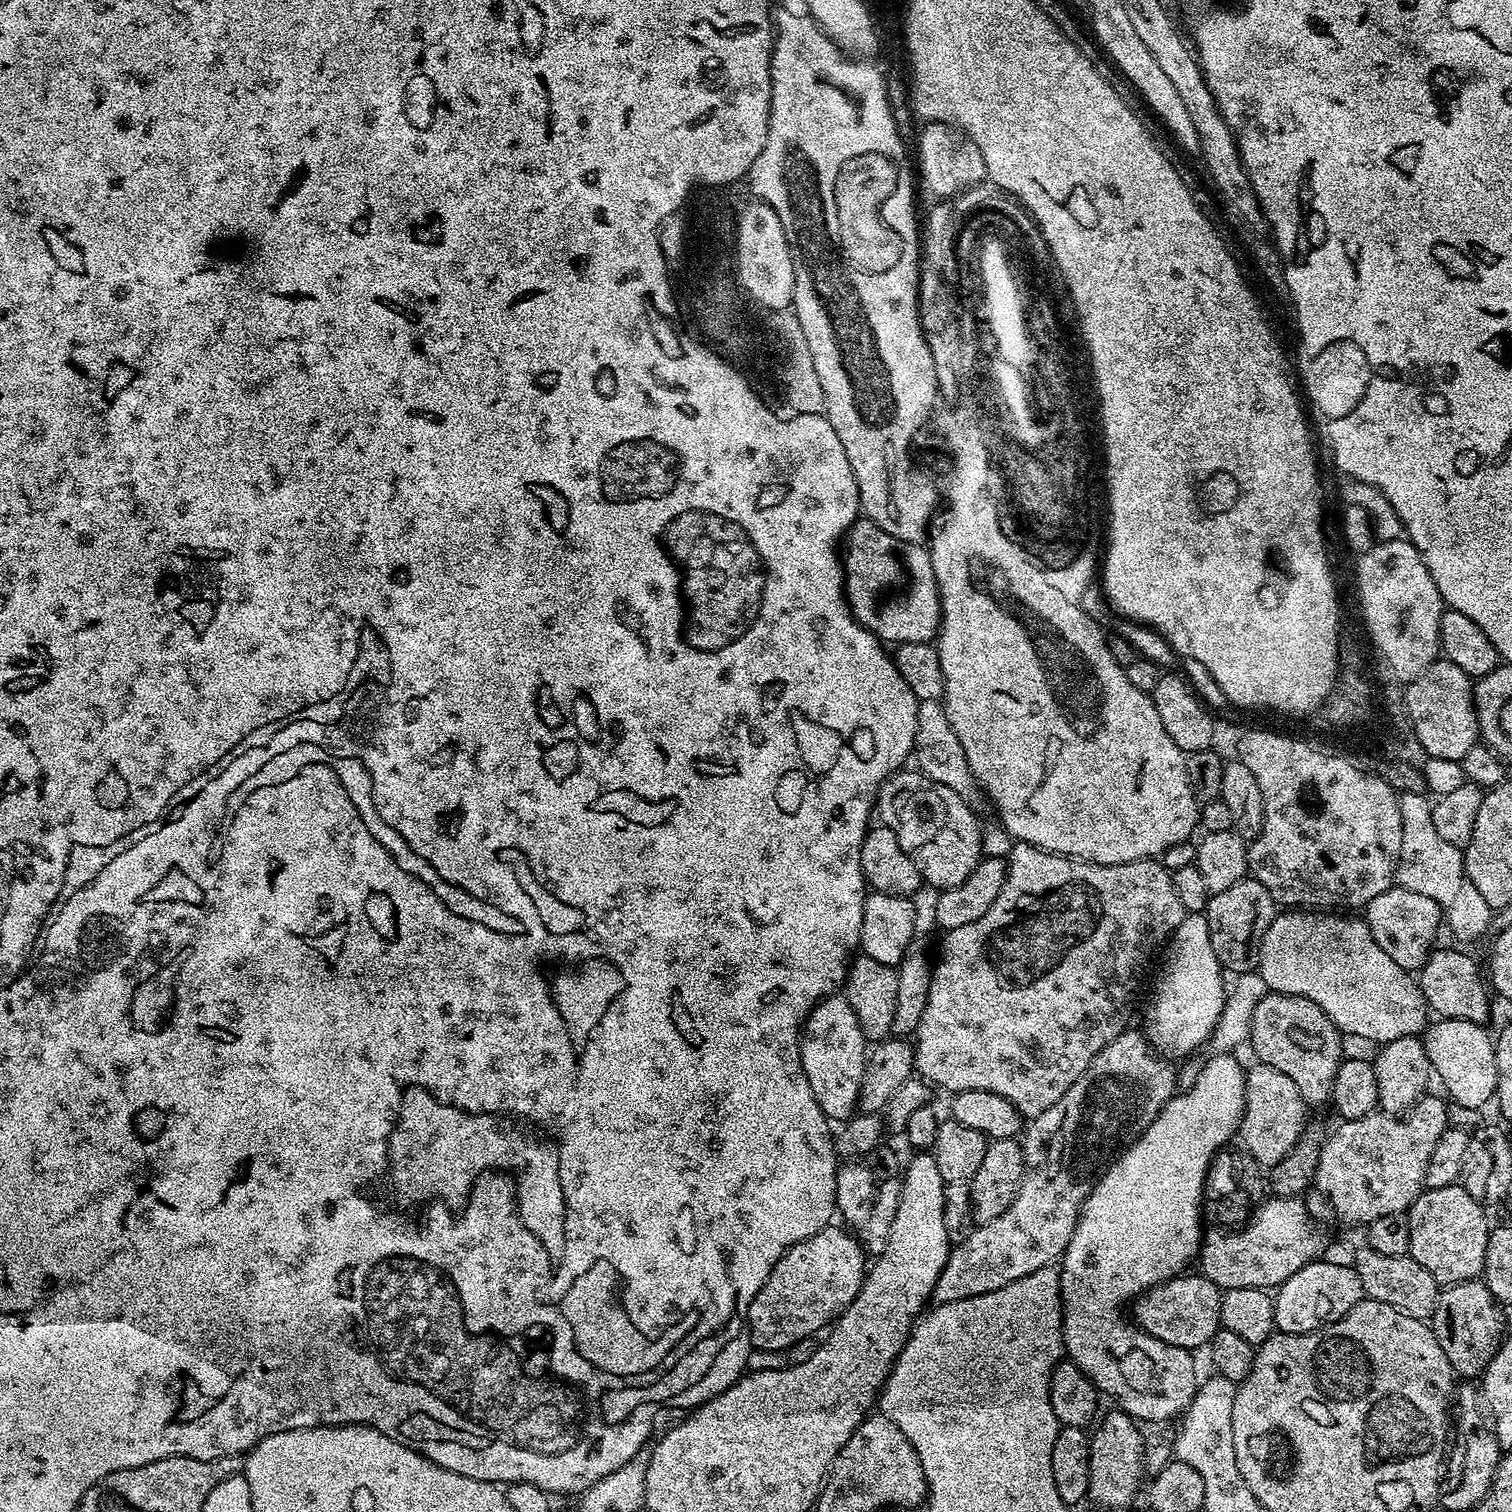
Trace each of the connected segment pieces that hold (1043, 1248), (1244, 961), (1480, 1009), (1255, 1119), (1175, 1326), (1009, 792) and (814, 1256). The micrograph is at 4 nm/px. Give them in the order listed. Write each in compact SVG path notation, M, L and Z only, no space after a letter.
M1129 1030L1118 1034L1118 1038L1114 1038L1097 1053L1086 1066L1085 1072L1058 1102L1030 1120L1022 1132L1024 1177L1014 1202L1002 1210L998 1218L985 1224L976 1224L973 1232L957 1248L955 1245L949 1251L946 1266L932 1291L933 1305L1002 1290L1010 1286L1010 1282L1018 1282L1018 1278L1026 1278L1026 1274L1034 1274L1034 1270L1055 1265L1063 1257L1070 1242L1070 1234L1074 1234L1076 1220L1080 1217L1080 1206L1092 1192L1098 1173L1109 1163L1110 1158L1117 1155L1121 1147L1120 1139L1131 1142L1141 1136L1165 1102L1172 1099L1177 1091L1176 1072L1168 1064L1171 1063L1154 1051L1143 1031Z
M1245 878L1234 886L1208 897L1206 915L1210 926L1210 946L1218 954L1221 969L1229 973L1251 972L1259 965L1262 938L1278 914L1278 905L1262 882Z
M1437 947L1418 970L1418 983L1424 995L1424 1001L1437 1017L1446 1020L1465 1020L1482 1025L1489 1023L1490 988L1482 975L1481 965L1479 968L1466 953L1459 952L1456 948Z
M1259 1062L1253 1065L1253 1068L1247 1069L1244 1078L1244 1117L1240 1120L1238 1140L1244 1143L1243 1151L1251 1156L1257 1165L1271 1166L1282 1162L1282 1158L1290 1154L1290 1146L1298 1142L1300 1131L1304 1129L1306 1123L1306 1115L1304 1116L1306 1105L1302 1094L1298 1094L1298 1086L1294 1086L1294 1082L1290 1082L1290 1078L1282 1074L1282 1070L1274 1070L1268 1064Z
M1181 1274L1165 1284L1155 1284L1153 1288L1136 1297L1130 1308L1130 1316L1136 1327L1146 1334L1170 1346L1197 1350L1203 1344L1204 1347L1211 1345L1214 1334L1222 1327L1222 1289L1203 1274L1188 1275Z
M973 458L973 459L971 459L971 460L963 460L963 461L962 461L962 462L958 462L958 463L956 463L956 464L954 464L954 471L956 471L956 473L954 473L954 474L953 474L953 476L952 476L952 485L950 485L950 486L949 486L949 488L948 488L948 492L947 492L947 488L946 488L946 500L949 500L949 502L950 502L950 503L952 503L952 505L950 505L950 506L949 506L949 508L948 508L948 509L946 509L946 510L945 510L945 512L944 512L944 517L942 517L942 516L943 516L943 512L942 512L942 515L941 515L941 516L940 516L940 517L939 517L939 520L940 520L940 519L941 519L941 520L940 520L940 525L938 525L938 524L939 524L939 520L938 520L938 523L937 523L937 524L936 524L936 525L935 525L935 527L933 527L933 528L932 528L932 529L931 529L931 532L930 532L930 541L931 541L931 540L932 540L932 544L931 544L931 543L930 543L930 551L931 551L931 554L932 554L932 577L934 577L934 578L935 578L935 579L936 579L936 591L937 591L937 592L939 592L939 593L940 593L940 630L939 630L939 633L938 633L938 639L937 639L937 640L936 640L936 641L935 641L935 646L936 646L936 653L937 653L937 654L938 654L938 658L939 658L939 659L940 659L940 661L941 661L941 662L942 662L942 678L943 678L943 679L944 679L944 694L943 694L943 697L942 697L942 703L943 703L943 705L944 705L944 713L945 713L945 714L946 714L946 718L950 718L950 726L951 726L951 727L952 727L952 729L953 729L953 730L954 730L954 734L958 734L958 742L962 742L962 750L966 750L966 762L967 762L967 763L968 763L968 765L969 765L969 766L970 766L970 770L971 770L971 771L972 771L972 775L971 775L971 779L972 779L972 780L973 780L973 781L975 781L975 780L977 780L977 782L978 782L978 783L980 783L980 784L981 784L981 786L982 786L982 787L984 787L984 788L985 788L985 790L986 790L986 791L988 791L988 796L989 796L989 798L990 798L990 799L992 799L992 804L993 804L993 806L994 806L994 807L996 807L996 812L997 812L997 814L998 814L998 815L1000 815L1000 824L1001 824L1001 825L1000 825L1000 824L999 824L999 827L1000 827L1000 828L1001 828L1001 829L1003 829L1003 831L1004 831L1004 832L1005 832L1005 833L1007 833L1007 835L1008 835L1008 836L1009 836L1009 837L1011 837L1011 839L1012 839L1012 840L1013 840L1013 841L1016 841L1016 842L1019 842L1019 843L1021 843L1021 844L1033 844L1033 846L1035 846L1035 847L1036 847L1036 848L1041 848L1041 849L1042 849L1042 850L1046 850L1046 851L1047 851L1047 852L1057 852L1057 853L1058 853L1058 855L1059 855L1059 856L1066 856L1066 857L1069 857L1069 858L1071 858L1071 859L1073 859L1073 860L1086 860L1086 861L1088 861L1088 863L1090 863L1090 864L1129 864L1129 863L1130 863L1130 862L1134 862L1134 861L1135 861L1135 860L1150 860L1150 859L1153 859L1153 858L1159 858L1159 856L1160 856L1160 855L1161 855L1161 854L1163 854L1163 852L1164 852L1164 851L1165 851L1165 850L1167 850L1167 849L1168 849L1168 848L1169 848L1169 847L1170 847L1170 846L1174 846L1174 845L1175 845L1175 844L1177 844L1177 843L1178 843L1178 842L1182 842L1182 841L1183 841L1183 840L1187 840L1187 839L1189 839L1189 837L1191 837L1191 836L1192 836L1192 835L1193 835L1193 834L1192 834L1192 833L1191 833L1191 832L1192 832L1192 831L1194 831L1194 830L1195 830L1195 831L1197 831L1197 828L1198 828L1198 801L1196 801L1196 799L1195 799L1195 798L1194 798L1194 794L1193 794L1193 793L1192 793L1192 791L1191 791L1191 790L1190 790L1190 778L1189 778L1189 777L1188 777L1188 775L1187 775L1187 774L1186 774L1186 753L1185 753L1185 752L1183 752L1183 750L1181 750L1181 748L1179 748L1179 747L1178 747L1178 746L1174 746L1174 738L1170 738L1170 734L1166 734L1166 729L1165 729L1165 728L1164 728L1164 727L1163 727L1163 726L1162 726L1162 718L1158 718L1158 710L1154 710L1154 702L1153 702L1153 701L1152 701L1152 698L1151 698L1151 695L1149 695L1149 693L1147 693L1147 692L1143 692L1143 691L1142 691L1142 690L1138 690L1138 689L1136 689L1136 688L1135 688L1135 686L1133 686L1133 685L1132 685L1132 684L1131 684L1131 683L1130 683L1130 678L1126 678L1126 674L1125 674L1125 673L1124 673L1124 665L1123 665L1123 664L1119 664L1119 663L1118 663L1118 662L1114 662L1114 654L1110 654L1110 646L1109 646L1109 645L1108 645L1108 636L1107 636L1107 635L1106 635L1106 632L1103 632L1103 630L1102 630L1102 629L1100 629L1100 624L1099 624L1099 622L1098 622L1098 621L1096 621L1096 620L1095 620L1095 618L1094 618L1094 617L1092 617L1092 615L1093 615L1093 613L1092 613L1092 612L1091 612L1091 611L1088 611L1088 610L1085 610L1085 609L1084 609L1084 608L1083 608L1083 607L1081 607L1081 608L1072 608L1072 604L1064 604L1064 600L1060 600L1060 596L1056 596L1056 592L1052 592L1052 588L1048 588L1048 584L1044 584L1044 580L1040 580L1040 572L1036 572L1036 568L1028 568L1028 560L1024 560L1024 556L1020 556L1020 550L1018 550L1018 549L1017 549L1017 548L1016 548L1016 547L1015 547L1015 546L1014 546L1014 543L1012 543L1012 542L1011 542L1011 538L1010 538L1010 536L1009 536L1009 533L1008 533L1008 532L1007 532L1007 531L1005 531L1005 529L1004 529L1004 528L1003 528L1003 530L1002 530L1002 529L1000 529L1000 524L1002 524L1002 518L1001 518L1001 517L1000 517L1000 515L998 515L998 514L997 514L997 512L996 512L996 509L995 509L995 507L994 507L994 501L993 501L993 498L991 498L991 496L990 496L990 494L986 494L986 486L985 486L985 484L984 484L984 480L983 480L983 478L984 478L984 469L983 469L983 468L982 468L982 466L981 466L981 464L980 464L980 462L979 462L979 461L978 461L978 460L977 460L977 459L974 459L974 458Z
M837 1226L823 1228L818 1234L798 1242L788 1248L784 1254L784 1264L772 1272L772 1280L768 1280L768 1288L760 1295L760 1300L752 1304L752 1325L746 1330L746 1336L752 1339L751 1347L758 1352L784 1352L791 1344L799 1342L803 1336L812 1336L819 1328L827 1329L847 1310L850 1302L858 1294L860 1285L866 1275L866 1249L855 1235L843 1232Z

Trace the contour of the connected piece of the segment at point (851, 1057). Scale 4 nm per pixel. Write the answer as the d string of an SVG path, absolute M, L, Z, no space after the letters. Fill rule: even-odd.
M847 995L825 996L808 1013L800 1034L800 1061L814 1090L814 1102L832 1122L851 1120L860 1103L860 1087L864 1064L868 1061L869 1041L858 1026L858 1014L850 1006Z

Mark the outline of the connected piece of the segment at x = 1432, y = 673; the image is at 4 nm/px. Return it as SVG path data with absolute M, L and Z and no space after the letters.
M1437 658L1430 666L1426 666L1426 670L1422 670L1422 674L1418 674L1418 678L1407 681L1404 700L1410 721L1410 732L1414 740L1425 747L1429 756L1463 761L1466 750L1470 750L1478 743L1480 727L1472 697L1473 687L1473 677L1468 676L1466 670L1454 666L1454 662L1443 658Z

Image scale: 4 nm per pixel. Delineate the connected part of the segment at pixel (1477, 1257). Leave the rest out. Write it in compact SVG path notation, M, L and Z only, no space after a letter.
M1459 1183L1421 1192L1406 1213L1410 1222L1408 1255L1418 1262L1418 1266L1426 1266L1426 1270L1434 1274L1437 1284L1441 1286L1477 1279L1484 1270L1490 1231L1490 1223L1484 1217L1484 1212L1485 1205L1470 1198Z

